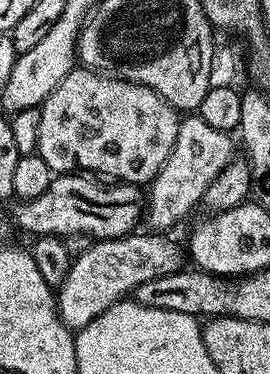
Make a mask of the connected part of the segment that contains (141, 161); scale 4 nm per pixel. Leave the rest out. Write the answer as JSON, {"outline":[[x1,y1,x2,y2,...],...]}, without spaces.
{"outline":[[83,67,71,69,66,79,54,87,51,95,38,108,42,120,38,123,36,152,46,159,46,167,50,167,53,174,77,171,87,171,92,175,105,173,108,176,105,178,137,187,147,186,158,175,174,147,182,120,177,109,150,87,136,85,133,81,121,81,118,77,105,77]]}

